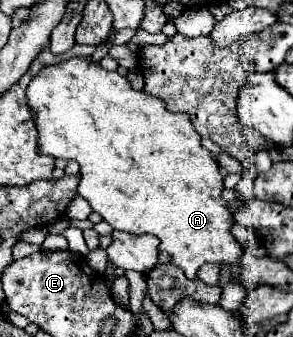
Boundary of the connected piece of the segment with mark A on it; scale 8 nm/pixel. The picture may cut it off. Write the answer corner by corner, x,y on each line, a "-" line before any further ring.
71,57
57,65
45,67
39,71
39,75
35,75
35,79
31,79
26,95
29,109
35,113
39,153
79,163
79,195
91,205
91,209
103,219
117,217
117,223
115,219
105,219
117,231
131,235
151,233
159,237
159,251
169,253
173,263
181,267
189,279
197,277
201,265
209,261
225,261
235,279
223,287
221,305
235,313
247,297
247,289
237,277
241,273
243,247
229,231
233,225
233,215
219,195
223,191
223,175
219,173
217,159
205,147
201,147
201,137
187,115
167,111
161,99
131,89
123,75
105,71
91,57

